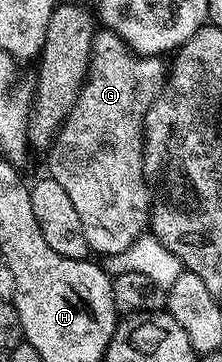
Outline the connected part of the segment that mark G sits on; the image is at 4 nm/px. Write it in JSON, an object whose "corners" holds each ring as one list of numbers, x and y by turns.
{"corners":[[97,30,92,38,88,71,72,108,46,152,47,174,70,196,93,252,101,257,117,255,145,234,150,223,150,188,144,180,144,115,166,81,163,58,138,55,112,31]]}

